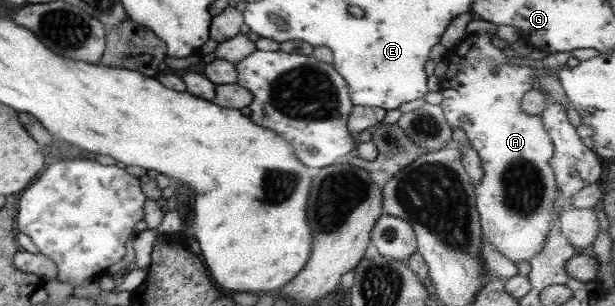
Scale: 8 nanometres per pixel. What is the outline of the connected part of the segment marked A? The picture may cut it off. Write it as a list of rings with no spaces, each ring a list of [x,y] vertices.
[[[477,33],[465,35],[456,46],[454,46],[445,56],[444,62],[447,63],[447,69],[440,79],[439,92],[442,95],[442,100],[439,107],[443,110],[443,116],[451,128],[460,128],[468,139],[469,146],[472,147],[478,155],[480,166],[482,167],[482,177],[473,188],[475,194],[475,207],[479,214],[479,226],[484,237],[488,239],[488,244],[494,246],[496,252],[500,252],[504,258],[508,258],[510,262],[528,262],[534,254],[540,252],[542,244],[544,244],[544,236],[548,234],[548,222],[552,222],[552,202],[556,200],[556,183],[554,182],[554,173],[548,165],[548,160],[553,154],[553,145],[544,126],[542,126],[542,118],[539,115],[532,116],[524,114],[520,110],[520,103],[525,92],[534,86],[534,77],[536,71],[524,65],[511,64],[500,48],[494,47],[491,43],[491,37],[494,33]]]

